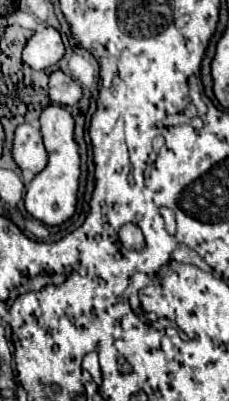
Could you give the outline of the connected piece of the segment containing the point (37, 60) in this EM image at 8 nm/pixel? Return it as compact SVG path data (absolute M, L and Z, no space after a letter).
M46 27L44 31L34 33L34 37L26 43L22 57L32 69L46 69L58 63L66 53L62 35L54 27Z

